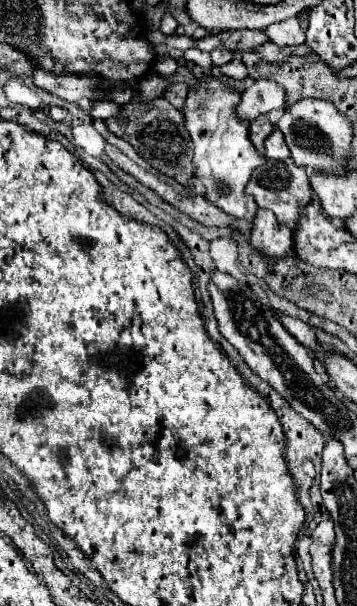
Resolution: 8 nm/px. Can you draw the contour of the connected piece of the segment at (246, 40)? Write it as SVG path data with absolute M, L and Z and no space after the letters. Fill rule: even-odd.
M230 31L226 35L226 45L228 47L238 47L238 43L232 43L232 41L240 41L240 47L248 49L248 47L258 47L258 45L266 43L268 37L262 31Z

